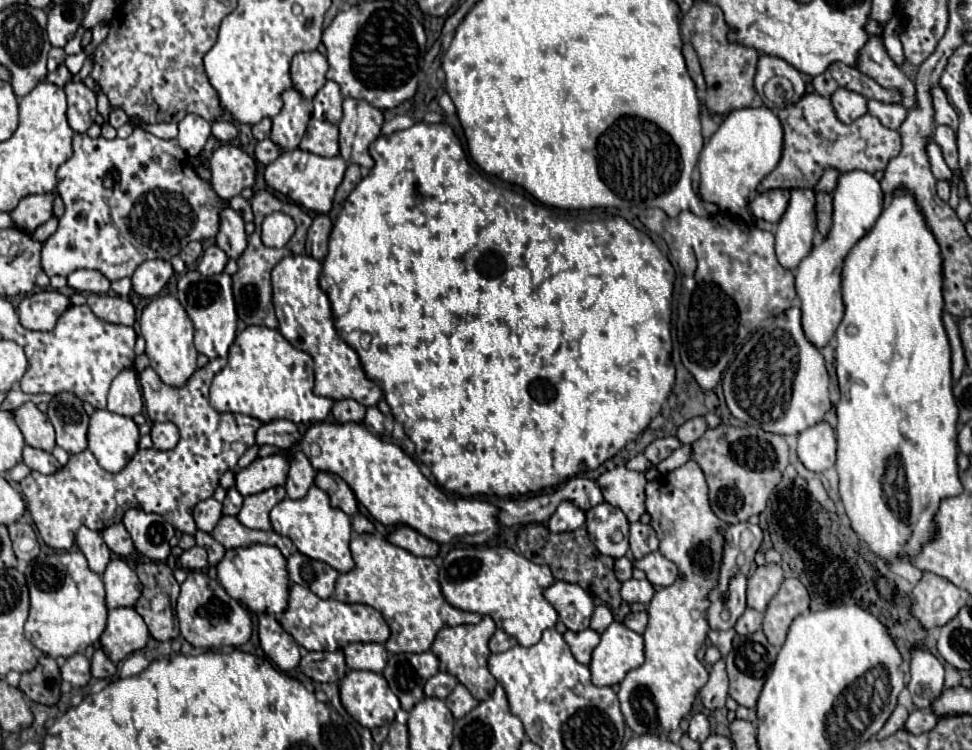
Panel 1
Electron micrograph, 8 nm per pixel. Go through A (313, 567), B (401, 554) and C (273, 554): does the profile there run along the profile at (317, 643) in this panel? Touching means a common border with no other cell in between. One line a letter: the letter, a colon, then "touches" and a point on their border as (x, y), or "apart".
A: touches (311, 590)
B: touches (373, 608)
C: touches (287, 601)

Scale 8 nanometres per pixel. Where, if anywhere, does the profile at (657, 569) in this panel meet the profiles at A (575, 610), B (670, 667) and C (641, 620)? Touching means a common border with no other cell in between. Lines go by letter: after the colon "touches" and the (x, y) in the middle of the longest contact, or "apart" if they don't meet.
A: apart
B: touches (674, 563)
C: apart

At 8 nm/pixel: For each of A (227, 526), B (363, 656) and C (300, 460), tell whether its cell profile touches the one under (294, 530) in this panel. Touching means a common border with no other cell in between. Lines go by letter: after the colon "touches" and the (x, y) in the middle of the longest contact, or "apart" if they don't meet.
A: touches (287, 538)
B: apart
C: touches (302, 496)

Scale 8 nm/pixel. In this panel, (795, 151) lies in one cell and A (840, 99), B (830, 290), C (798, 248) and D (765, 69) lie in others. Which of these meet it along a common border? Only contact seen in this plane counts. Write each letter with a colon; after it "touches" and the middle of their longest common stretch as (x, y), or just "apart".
A: touches (839, 118)
B: touches (857, 169)
C: touches (802, 187)
D: touches (799, 99)

